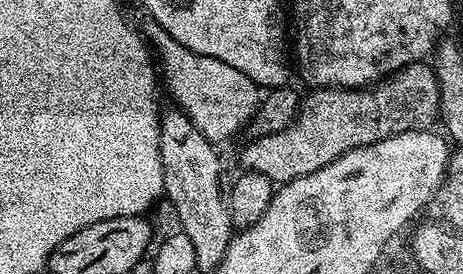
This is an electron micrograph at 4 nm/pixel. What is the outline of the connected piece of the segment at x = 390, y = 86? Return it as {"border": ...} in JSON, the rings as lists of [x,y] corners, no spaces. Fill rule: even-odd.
{"border":[[[423,61],[403,67],[395,74],[374,84],[373,89],[321,87],[312,90],[310,94],[308,99],[306,96],[300,102],[299,113],[288,127],[250,140],[252,143],[239,155],[239,163],[243,166],[244,172],[255,171],[259,175],[269,177],[272,184],[282,185],[297,177],[317,173],[317,169],[325,169],[325,165],[337,161],[337,157],[349,153],[349,149],[357,149],[361,145],[373,145],[397,133],[426,131],[432,126],[431,122],[439,119],[439,86],[435,68]]]}

